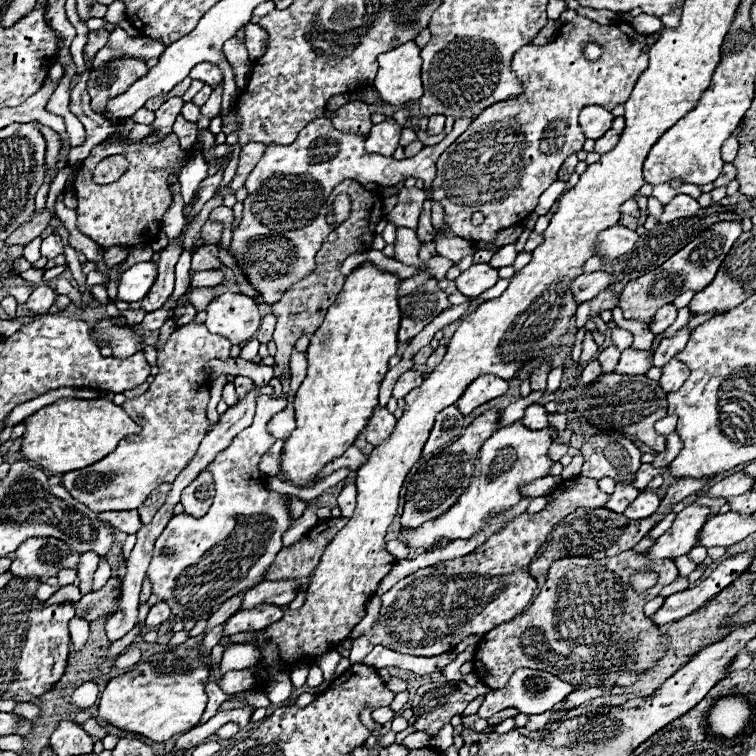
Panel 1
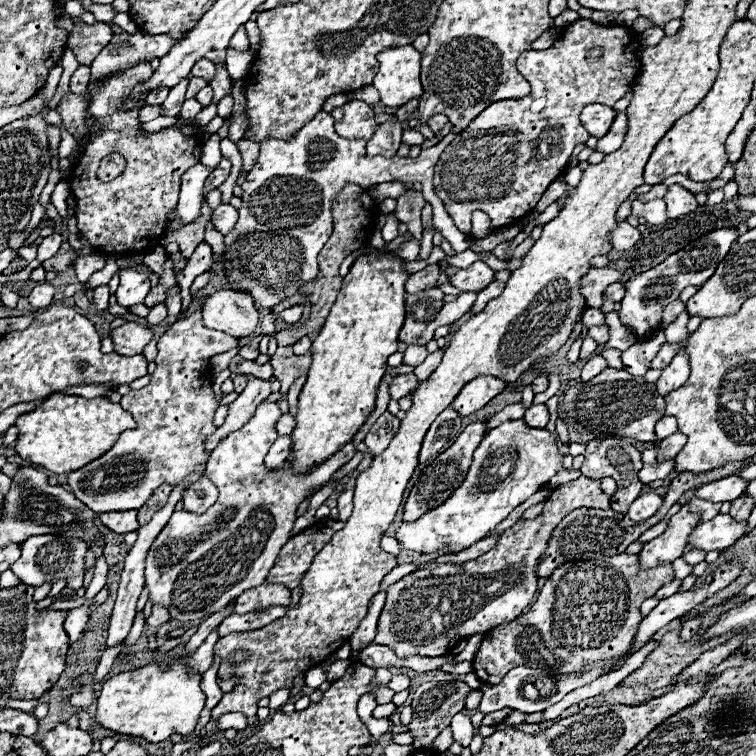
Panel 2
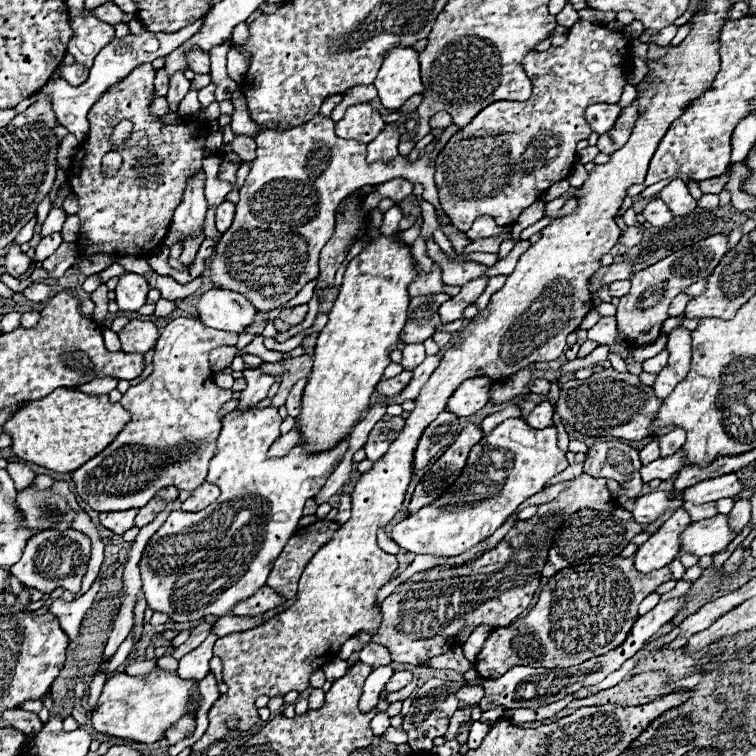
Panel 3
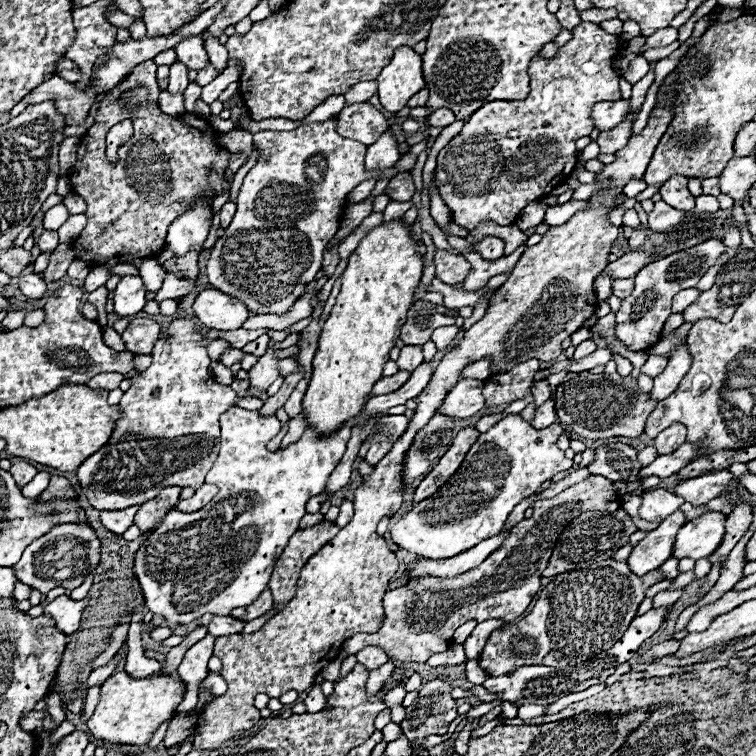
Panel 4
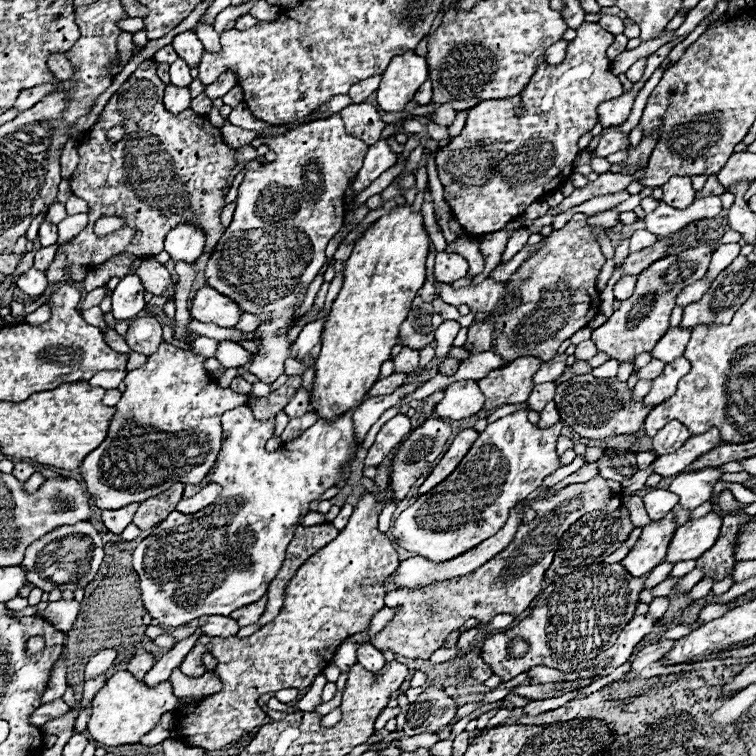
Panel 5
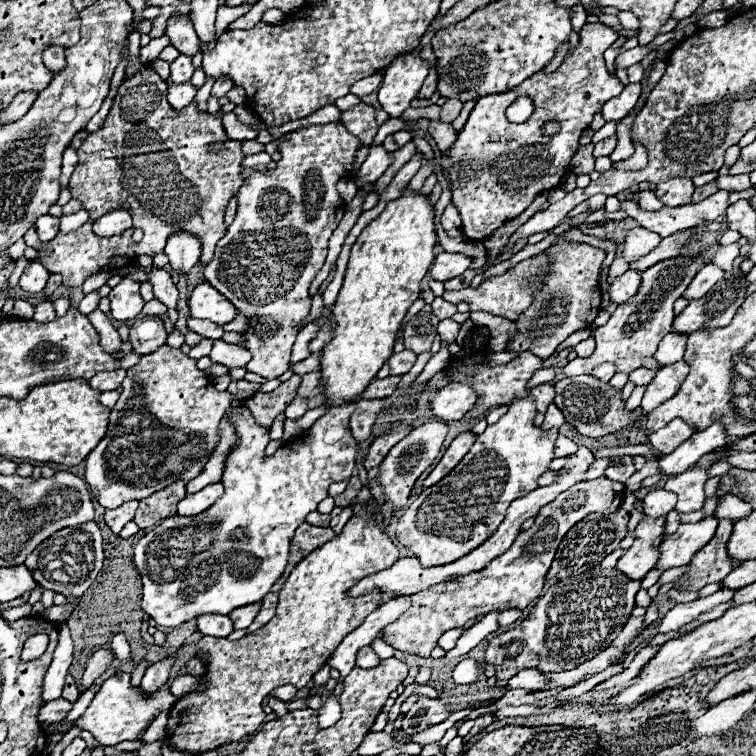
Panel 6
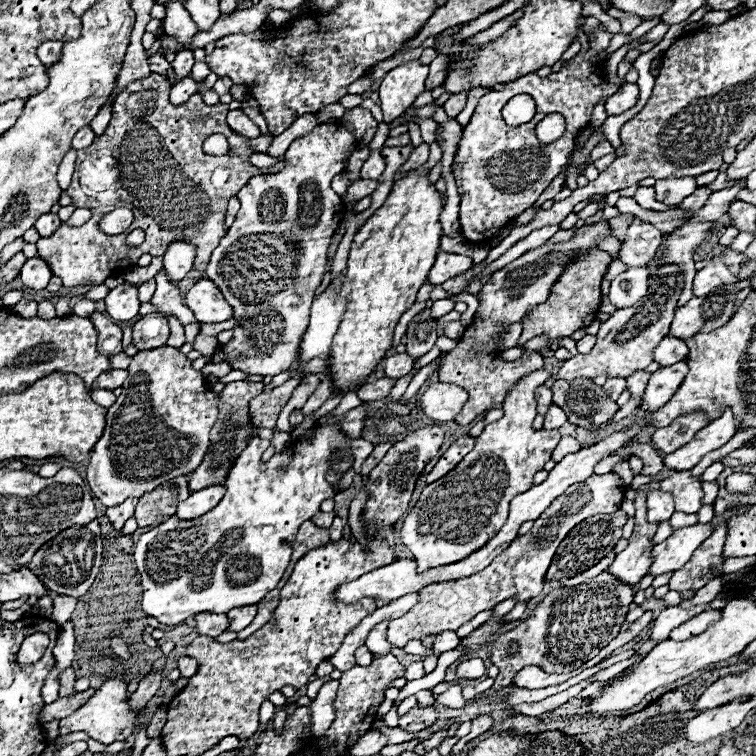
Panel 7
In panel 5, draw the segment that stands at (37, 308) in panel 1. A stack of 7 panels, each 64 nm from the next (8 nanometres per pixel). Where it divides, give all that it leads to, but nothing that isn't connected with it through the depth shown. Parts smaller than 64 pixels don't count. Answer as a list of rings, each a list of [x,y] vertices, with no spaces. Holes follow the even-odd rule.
[[[34,268],[28,270],[28,272],[24,272],[22,276],[18,276],[16,284],[18,284],[18,288],[20,288],[24,294],[28,294],[28,296],[42,296],[42,292],[44,292],[46,286],[48,286],[44,272],[34,270]]]

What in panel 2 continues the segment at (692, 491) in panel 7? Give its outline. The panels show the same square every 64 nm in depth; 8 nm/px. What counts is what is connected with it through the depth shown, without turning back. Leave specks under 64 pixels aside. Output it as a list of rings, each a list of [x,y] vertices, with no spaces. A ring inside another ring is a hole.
[[[728,476],[710,484],[704,484],[696,490],[696,498],[704,498],[710,502],[732,502],[738,496],[742,496],[748,488],[748,480],[740,476]]]

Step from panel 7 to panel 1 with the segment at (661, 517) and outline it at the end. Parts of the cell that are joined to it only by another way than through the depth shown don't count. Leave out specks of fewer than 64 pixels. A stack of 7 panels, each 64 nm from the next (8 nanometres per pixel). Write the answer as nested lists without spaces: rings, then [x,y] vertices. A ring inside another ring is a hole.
[[[640,492],[638,498],[624,510],[624,516],[630,520],[642,520],[646,516],[652,516],[658,510],[660,498],[654,492]]]

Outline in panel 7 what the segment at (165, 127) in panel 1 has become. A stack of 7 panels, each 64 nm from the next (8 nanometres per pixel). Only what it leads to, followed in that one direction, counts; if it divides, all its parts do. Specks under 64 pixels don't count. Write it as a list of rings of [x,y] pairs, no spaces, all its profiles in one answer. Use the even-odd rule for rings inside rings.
[[[182,50],[176,54],[176,60],[172,62],[172,68],[176,72],[176,78],[186,78],[190,76],[190,70],[194,66],[194,56],[192,56],[192,50]]]

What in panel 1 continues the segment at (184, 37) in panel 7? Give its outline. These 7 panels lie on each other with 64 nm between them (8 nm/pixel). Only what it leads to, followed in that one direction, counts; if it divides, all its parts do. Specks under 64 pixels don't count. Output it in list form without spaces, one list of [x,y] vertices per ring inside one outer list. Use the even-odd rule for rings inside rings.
[[[202,62],[202,64],[196,64],[196,68],[192,68],[190,78],[192,78],[192,80],[202,80],[206,86],[216,88],[216,86],[222,84],[224,74],[222,74],[222,70],[220,70],[216,64]]]

